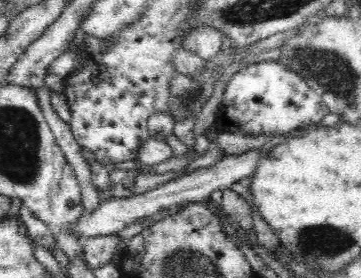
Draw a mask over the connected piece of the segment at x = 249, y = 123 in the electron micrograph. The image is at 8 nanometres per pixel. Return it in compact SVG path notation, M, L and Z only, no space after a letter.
M259 60L239 68L239 72L231 76L214 124L222 132L240 133L241 136L273 136L319 124L329 113L322 96L303 77L275 60Z

